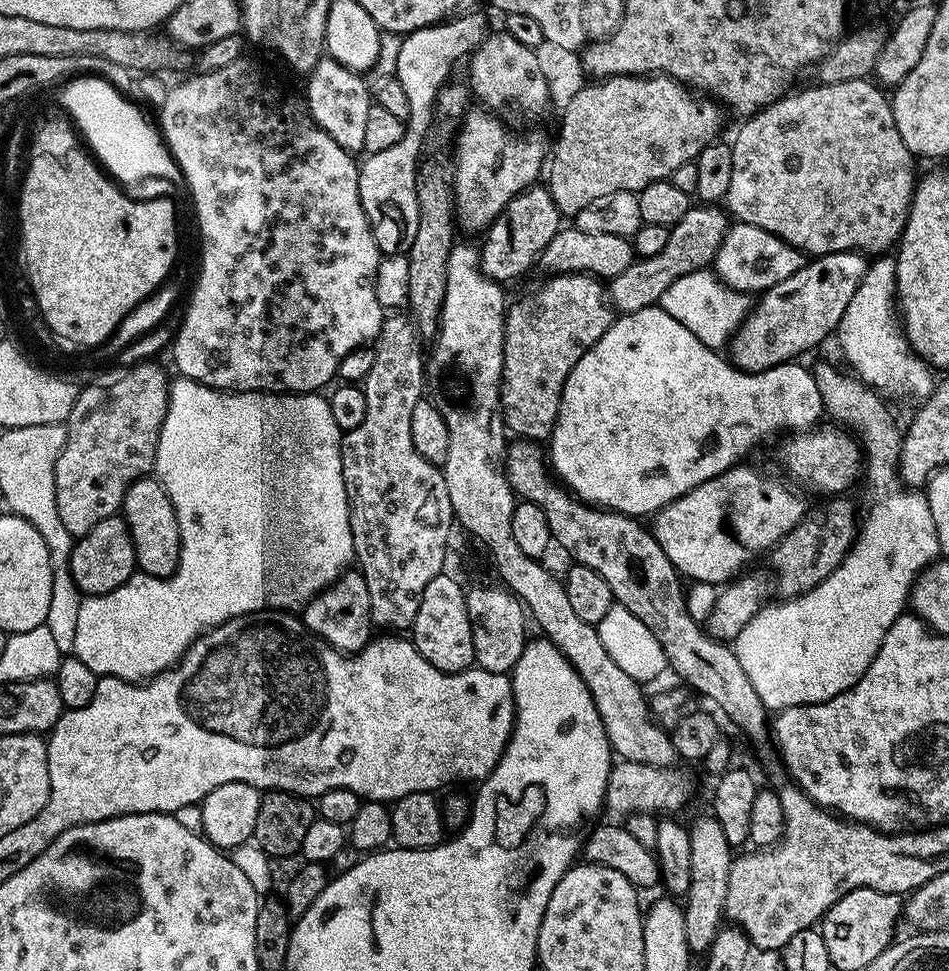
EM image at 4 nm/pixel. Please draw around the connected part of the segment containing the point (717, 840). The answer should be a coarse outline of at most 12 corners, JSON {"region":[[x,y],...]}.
{"region":[[705,814],[688,828],[686,942],[707,953],[725,923],[734,845]]}

